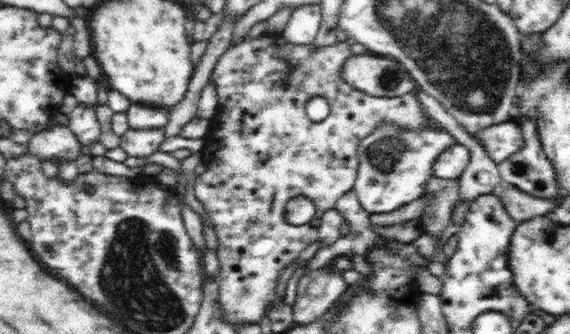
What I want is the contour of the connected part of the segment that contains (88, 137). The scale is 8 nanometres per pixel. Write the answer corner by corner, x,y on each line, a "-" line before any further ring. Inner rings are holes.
78,103
75,110
68,115
71,131
75,134
81,146
88,147
99,141
100,126
95,115
96,105

